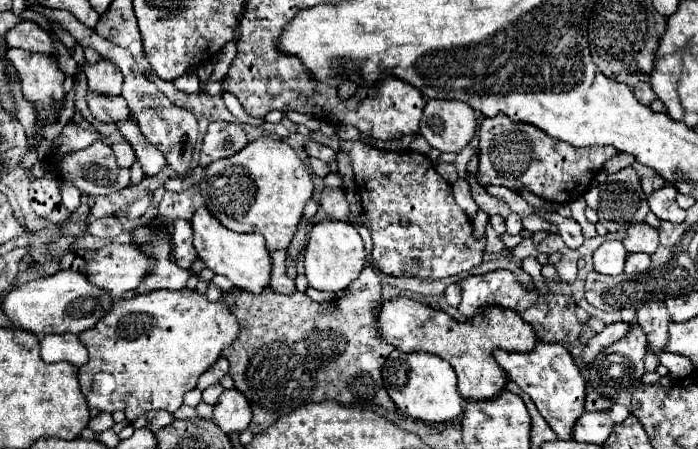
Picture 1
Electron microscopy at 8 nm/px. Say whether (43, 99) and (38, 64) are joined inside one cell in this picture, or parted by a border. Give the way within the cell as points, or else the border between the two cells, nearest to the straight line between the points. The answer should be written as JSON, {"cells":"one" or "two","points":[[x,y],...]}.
{"cells":"one","points":[[42,82]]}

